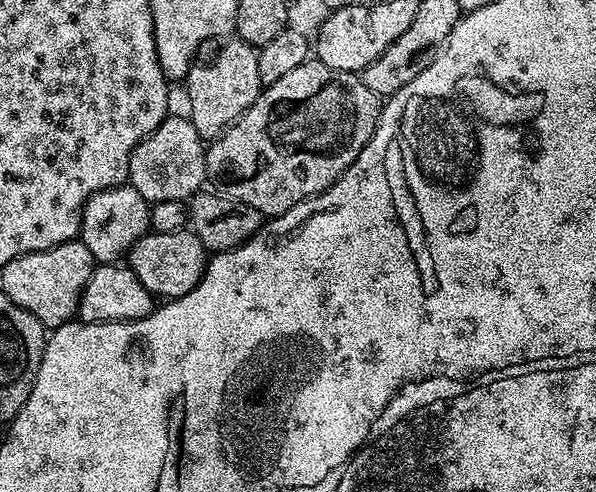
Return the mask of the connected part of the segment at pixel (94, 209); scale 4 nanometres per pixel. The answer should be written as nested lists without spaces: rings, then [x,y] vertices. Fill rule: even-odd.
[[[125,183],[98,191],[84,205],[84,214],[80,224],[79,240],[90,247],[90,255],[97,263],[116,263],[127,254],[129,249],[150,232],[150,203],[131,183]]]

